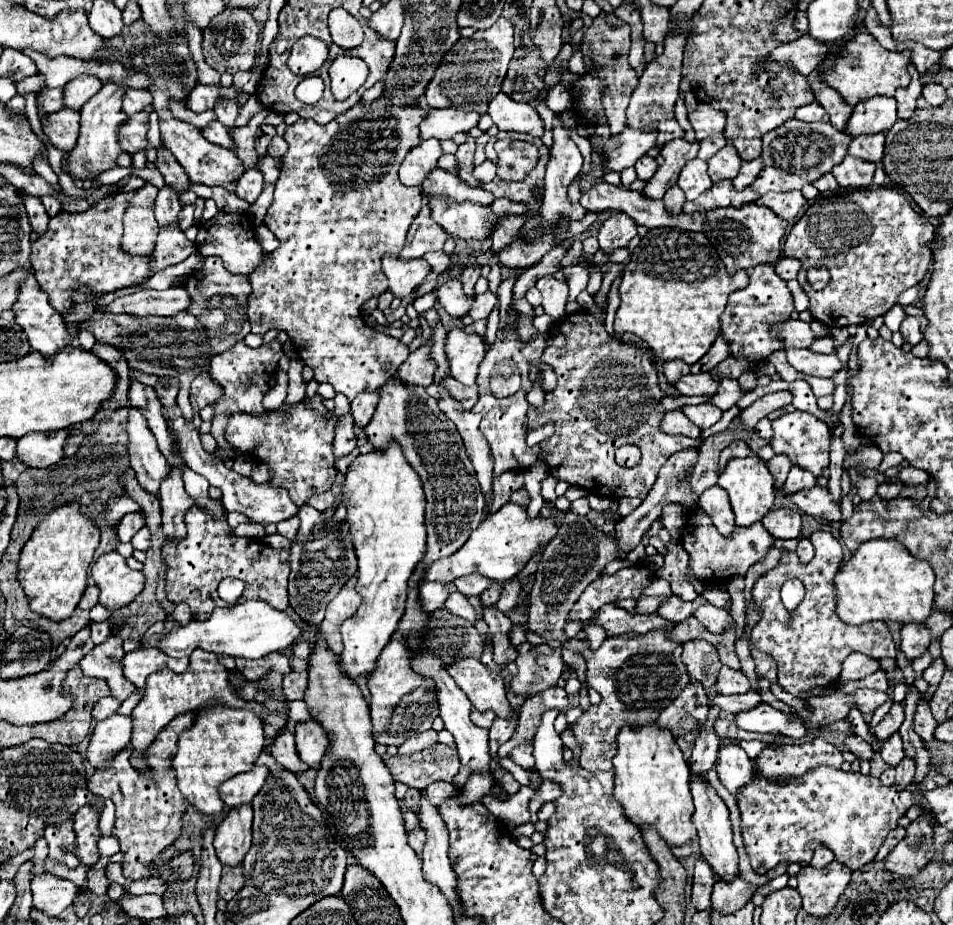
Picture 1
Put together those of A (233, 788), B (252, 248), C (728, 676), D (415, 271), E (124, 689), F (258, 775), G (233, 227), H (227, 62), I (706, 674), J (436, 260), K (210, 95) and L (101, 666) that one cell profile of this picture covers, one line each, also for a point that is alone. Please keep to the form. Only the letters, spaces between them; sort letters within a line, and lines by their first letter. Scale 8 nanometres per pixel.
A F
B G
C
D
E L
H
I
J
K

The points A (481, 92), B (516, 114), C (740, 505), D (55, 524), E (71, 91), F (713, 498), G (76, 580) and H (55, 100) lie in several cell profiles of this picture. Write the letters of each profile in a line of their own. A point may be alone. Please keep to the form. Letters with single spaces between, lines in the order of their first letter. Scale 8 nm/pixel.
A
B
C
D G
E
F
H

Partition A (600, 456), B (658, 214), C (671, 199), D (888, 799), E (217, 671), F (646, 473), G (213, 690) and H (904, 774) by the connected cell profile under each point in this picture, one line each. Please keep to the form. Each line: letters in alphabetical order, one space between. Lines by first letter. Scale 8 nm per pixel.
A F
B
C
D
E G
H

